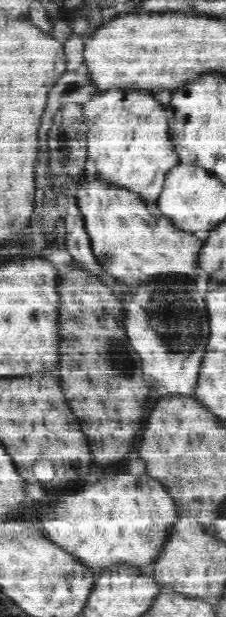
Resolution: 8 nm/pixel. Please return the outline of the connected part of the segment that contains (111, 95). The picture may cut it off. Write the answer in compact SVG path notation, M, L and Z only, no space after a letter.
M113 88L96 93L83 105L83 116L87 125L87 150L90 159L98 167L97 176L104 185L116 189L128 190L138 194L140 199L150 209L156 210L157 201L162 193L167 173L180 164L179 153L170 135L170 125L164 107L156 101L153 92Z

